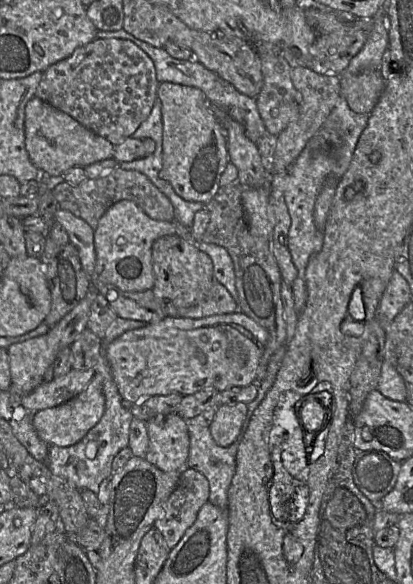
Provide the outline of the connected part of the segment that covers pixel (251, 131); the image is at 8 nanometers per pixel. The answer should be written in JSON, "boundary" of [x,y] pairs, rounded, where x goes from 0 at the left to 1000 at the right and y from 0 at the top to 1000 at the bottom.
{"boundary":[[[300,50],[283,53],[237,53],[232,63],[286,65],[320,70],[337,82],[341,82],[370,104],[378,122],[378,134],[385,142],[416,140],[482,151],[496,161],[516,183],[535,185],[547,195],[559,199],[591,217],[596,233],[610,243],[622,245],[637,229],[646,226],[625,190],[617,168],[581,159],[562,144],[533,132],[521,123],[499,116],[470,98],[460,101],[426,101],[416,98],[395,80],[373,80],[356,72],[324,63]]]}

